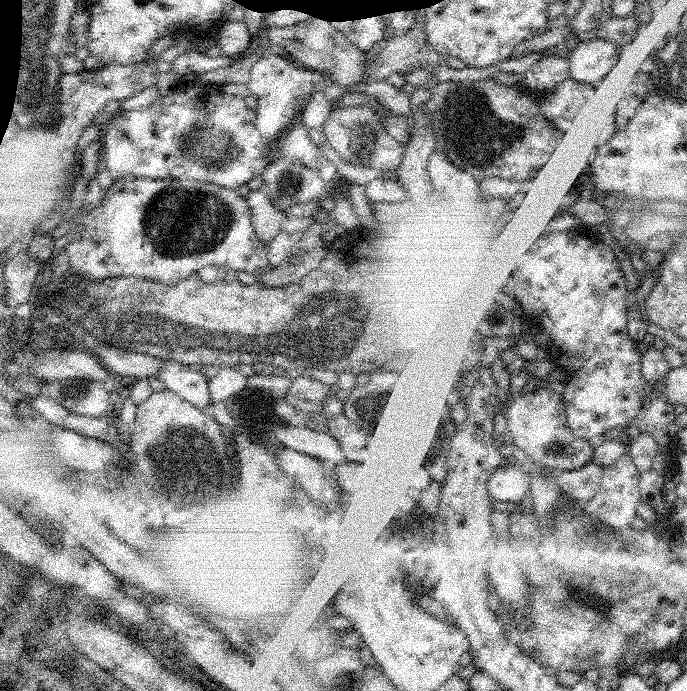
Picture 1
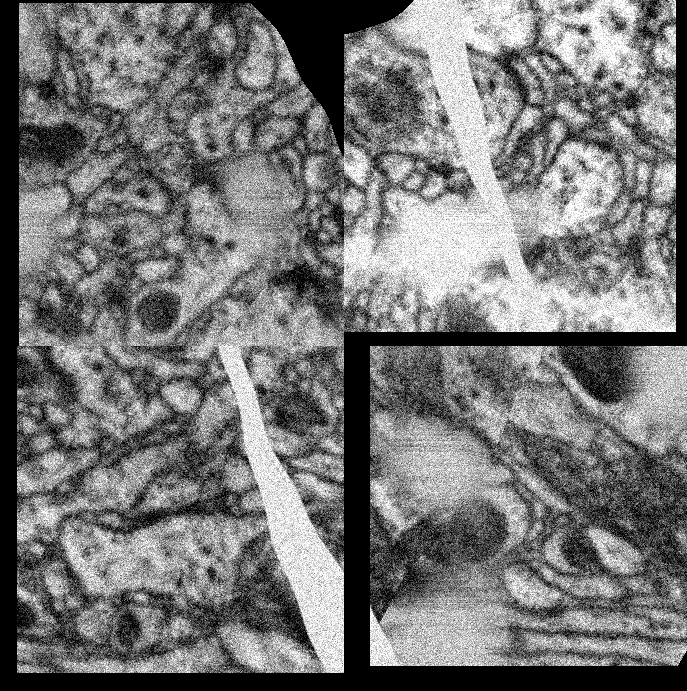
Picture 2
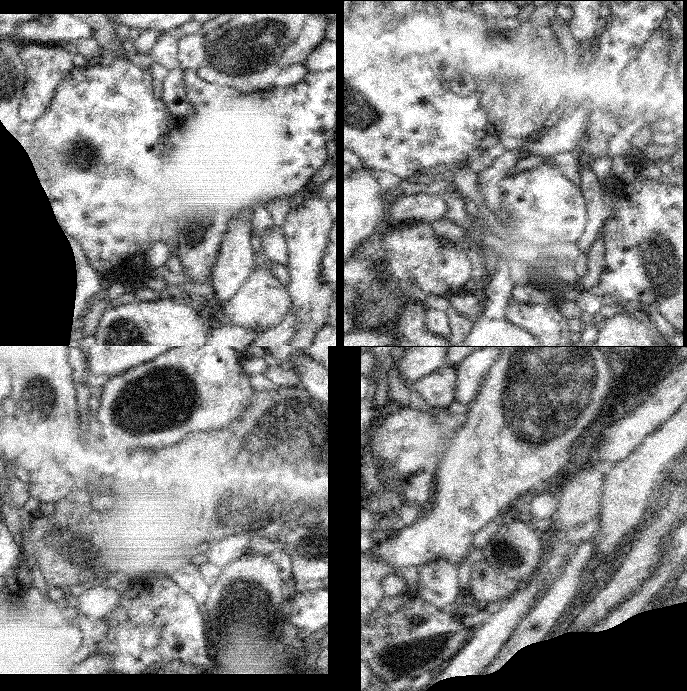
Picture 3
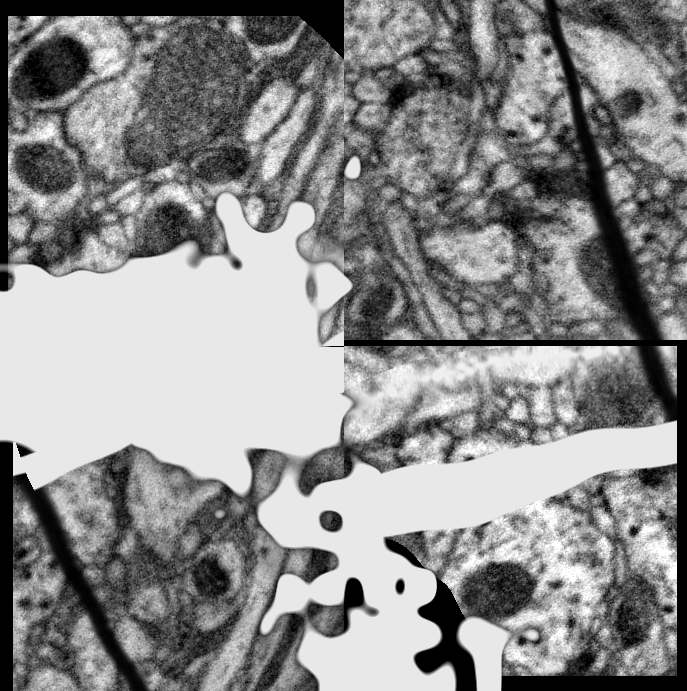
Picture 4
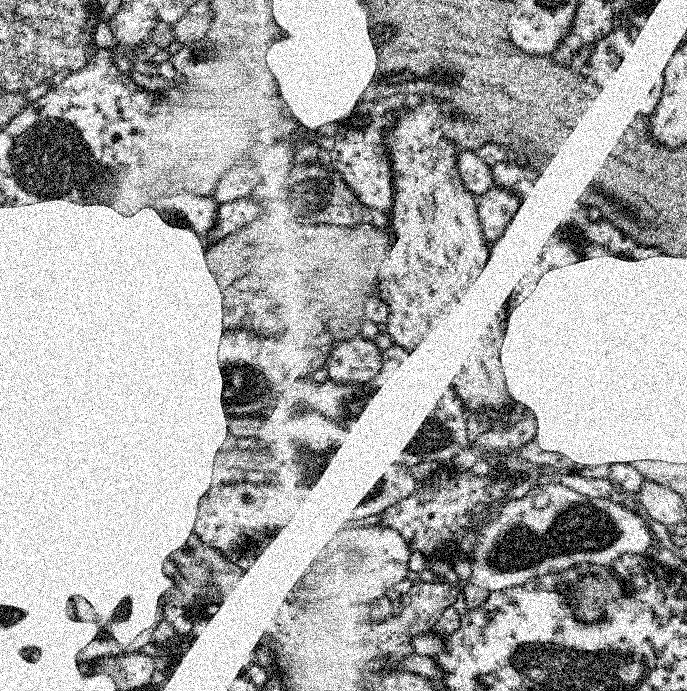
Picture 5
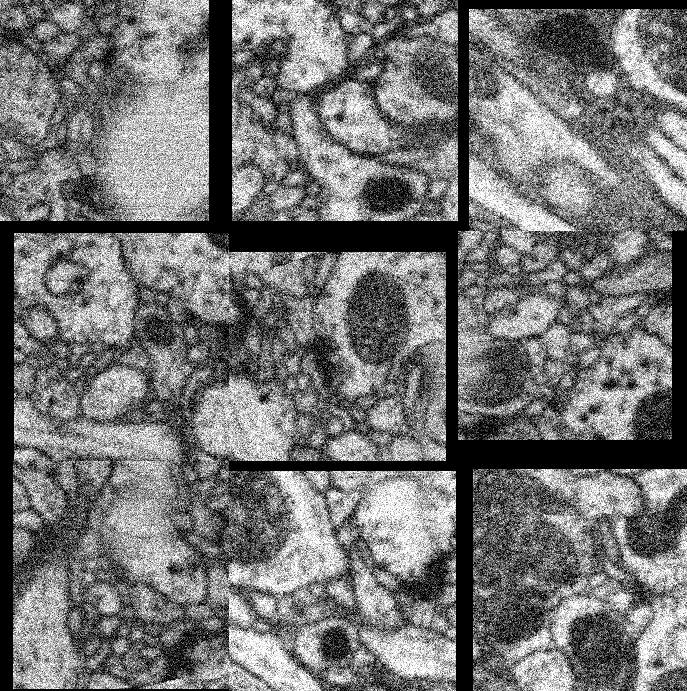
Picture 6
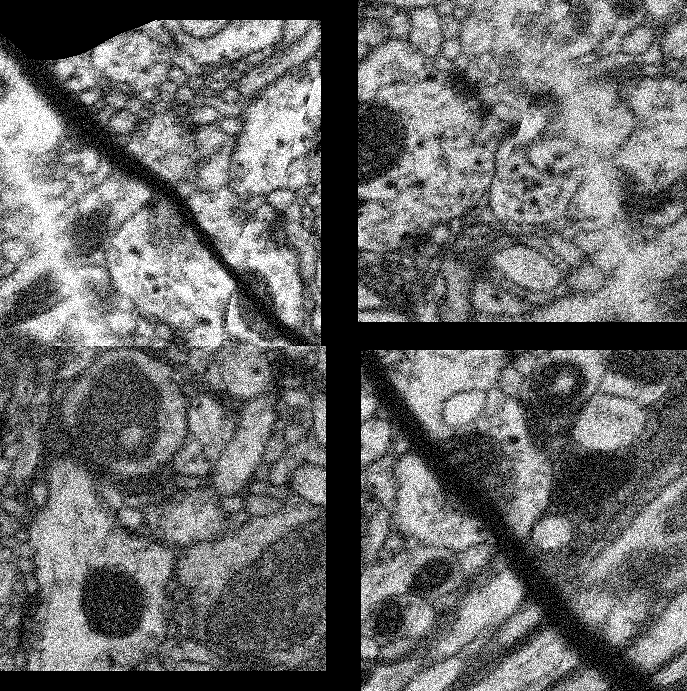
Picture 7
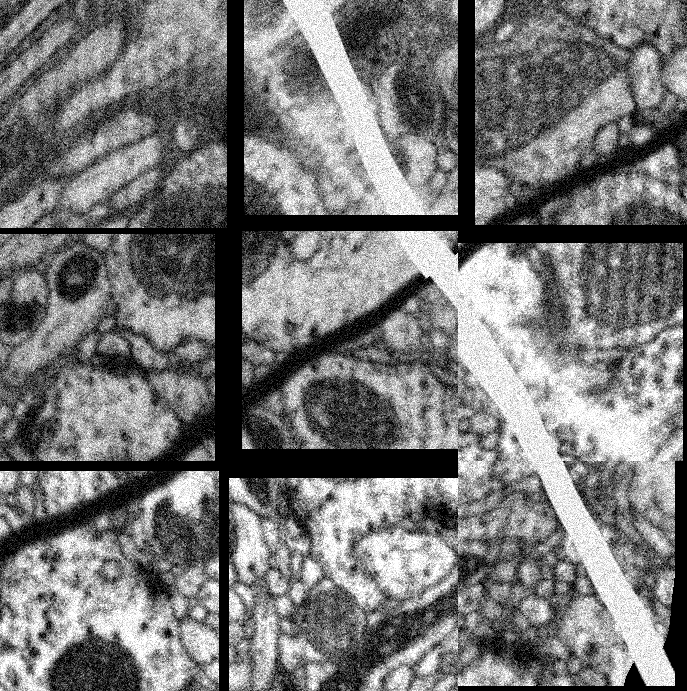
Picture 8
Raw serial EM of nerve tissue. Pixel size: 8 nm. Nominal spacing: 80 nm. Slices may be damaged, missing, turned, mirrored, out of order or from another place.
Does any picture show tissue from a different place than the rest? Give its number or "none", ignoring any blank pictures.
5

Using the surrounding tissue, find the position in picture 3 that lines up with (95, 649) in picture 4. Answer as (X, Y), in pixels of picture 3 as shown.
(311, 258)

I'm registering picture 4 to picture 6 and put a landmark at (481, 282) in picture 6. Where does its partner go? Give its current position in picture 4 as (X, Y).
(513, 332)

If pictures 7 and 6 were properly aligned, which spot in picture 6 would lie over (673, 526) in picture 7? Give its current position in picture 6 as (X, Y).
(486, 90)

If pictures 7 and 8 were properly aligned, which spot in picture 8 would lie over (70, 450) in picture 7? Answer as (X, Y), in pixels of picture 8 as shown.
(582, 321)

